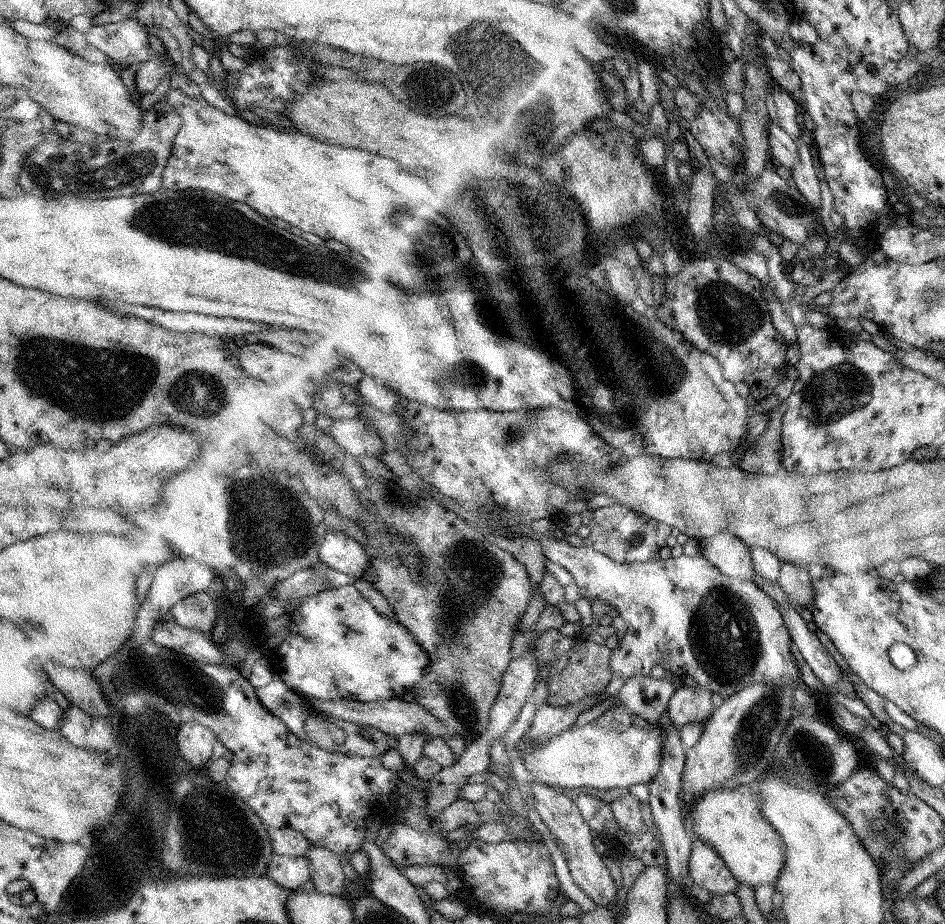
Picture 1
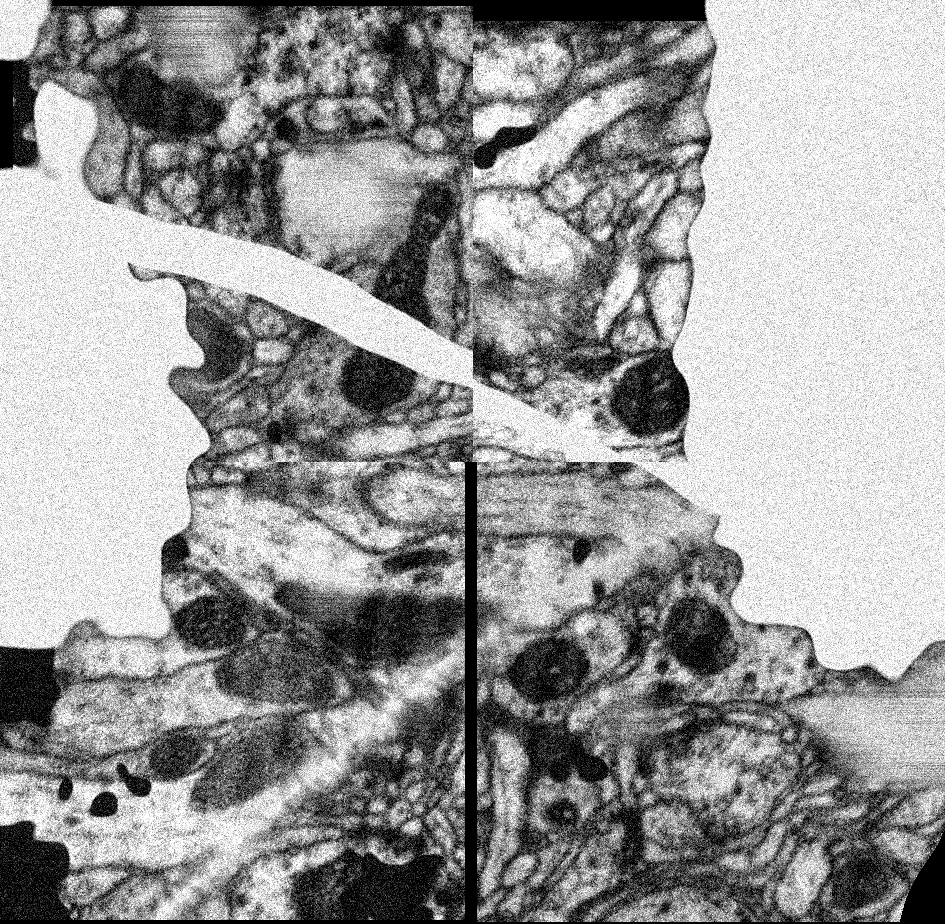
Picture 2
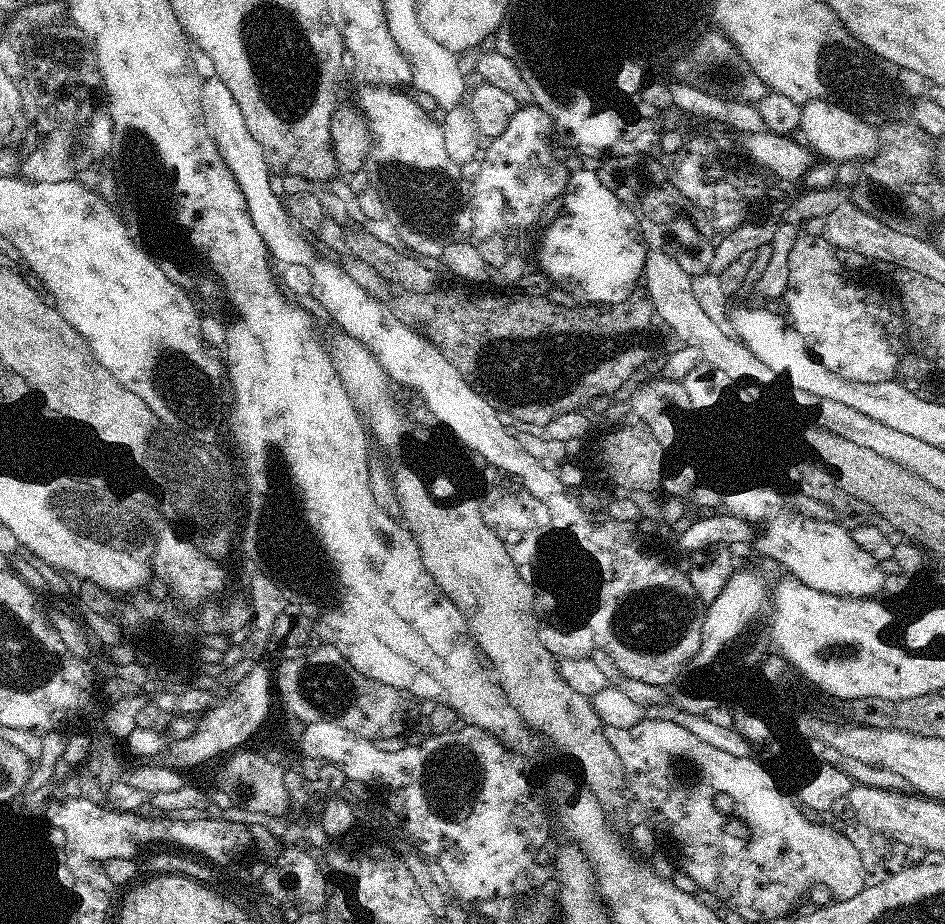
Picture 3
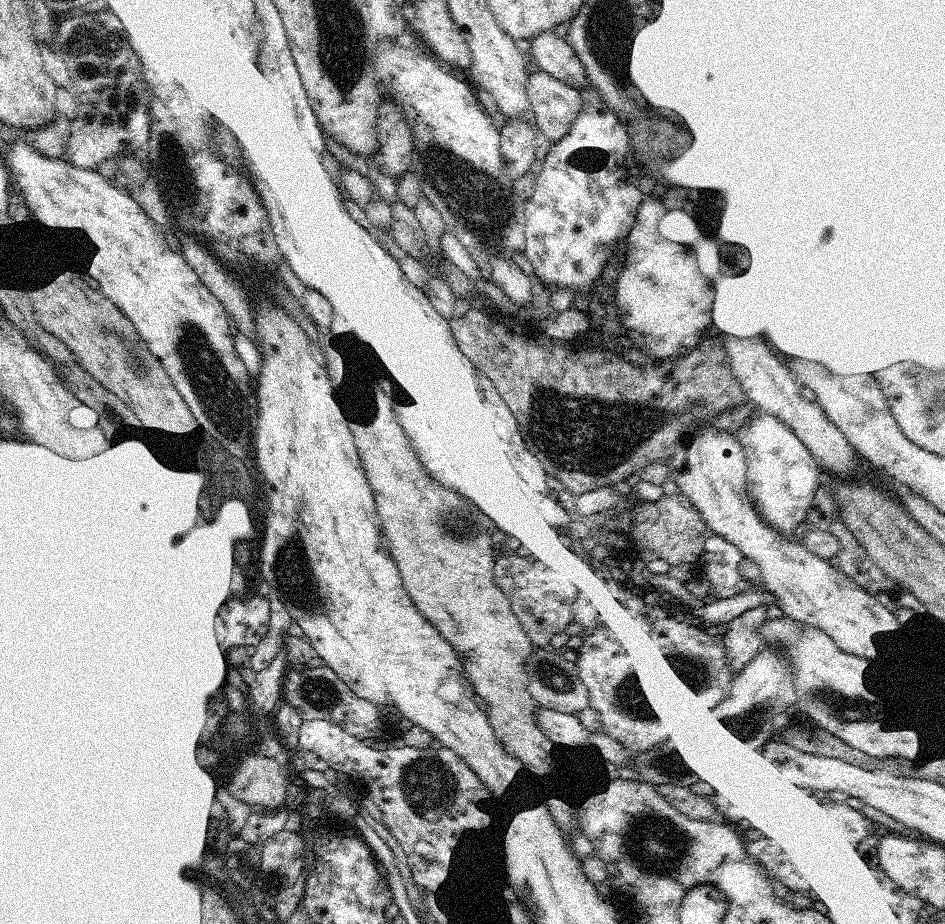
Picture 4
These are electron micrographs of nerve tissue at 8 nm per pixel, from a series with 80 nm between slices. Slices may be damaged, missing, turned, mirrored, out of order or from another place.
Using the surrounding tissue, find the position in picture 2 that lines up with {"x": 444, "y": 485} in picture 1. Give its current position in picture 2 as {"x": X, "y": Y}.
{"x": 328, "y": 443}

